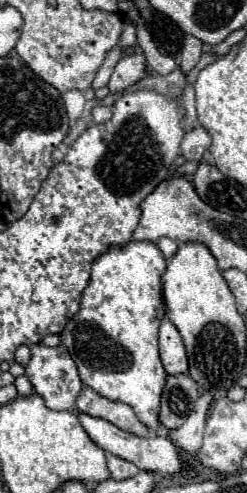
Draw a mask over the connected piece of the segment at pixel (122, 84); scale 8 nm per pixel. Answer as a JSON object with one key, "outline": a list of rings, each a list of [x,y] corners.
{"outline":[[[141,52],[133,54],[133,56],[123,56],[119,60],[119,64],[115,66],[115,70],[111,74],[111,80],[107,84],[109,92],[117,94],[117,92],[127,90],[135,82],[139,82],[145,76],[145,64],[147,62],[145,62],[145,56]]]}

